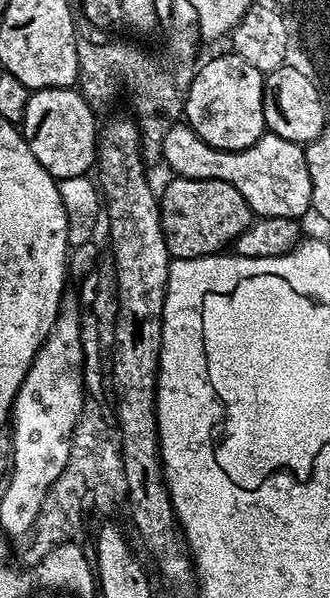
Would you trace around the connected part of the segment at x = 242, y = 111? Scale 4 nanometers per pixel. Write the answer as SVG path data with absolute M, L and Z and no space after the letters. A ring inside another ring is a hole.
M226 52L218 58L213 58L205 67L198 69L193 76L193 83L189 85L187 100L185 101L184 121L207 144L220 150L230 152L244 152L251 144L255 144L266 133L265 117L263 116L263 88L265 75L259 68L247 64L238 54Z

